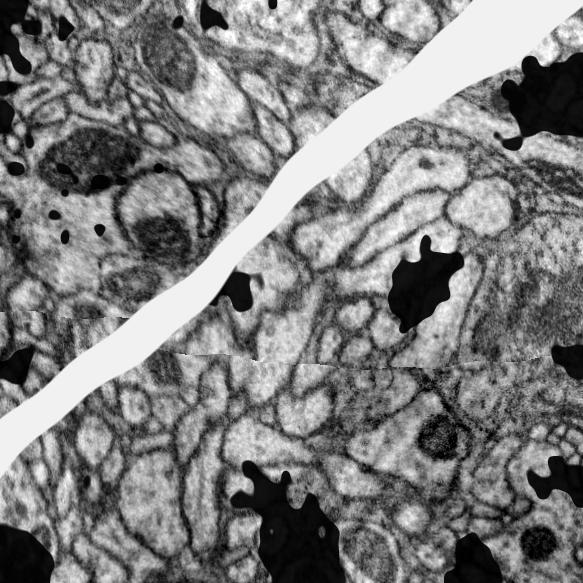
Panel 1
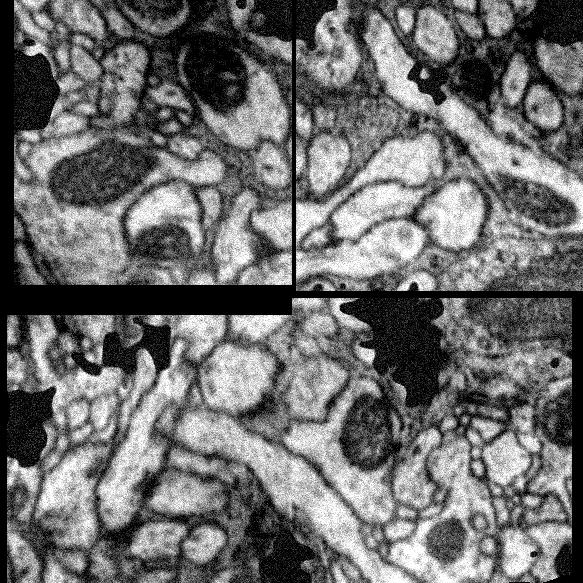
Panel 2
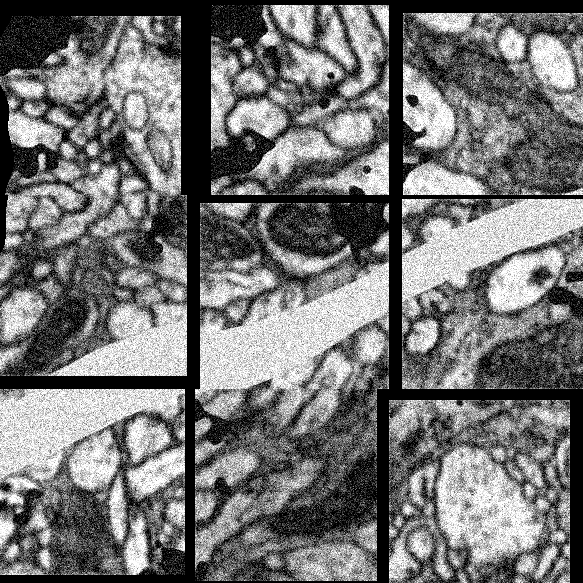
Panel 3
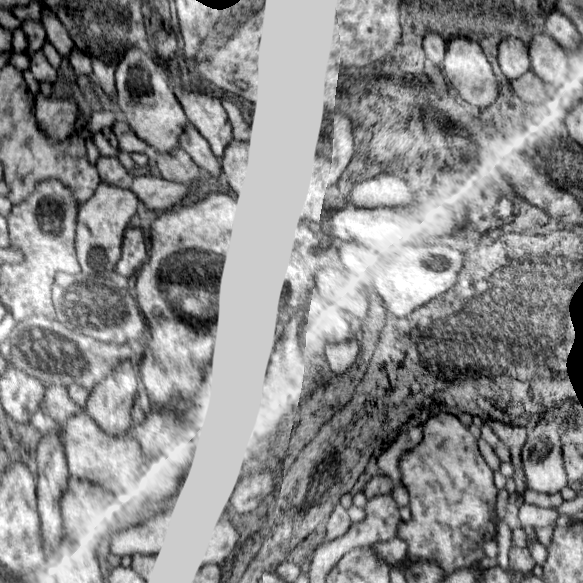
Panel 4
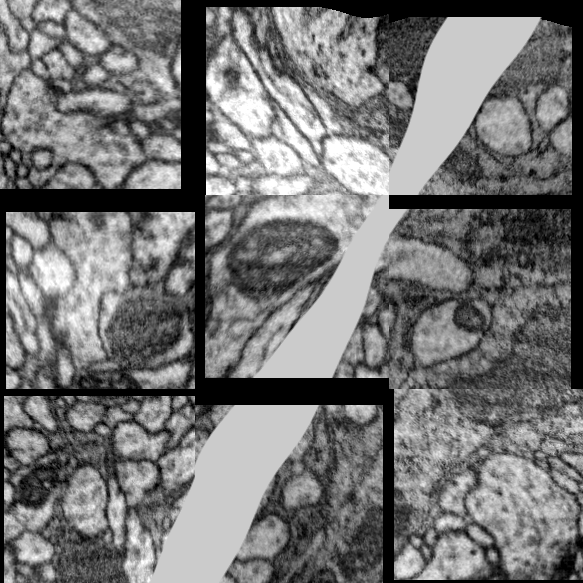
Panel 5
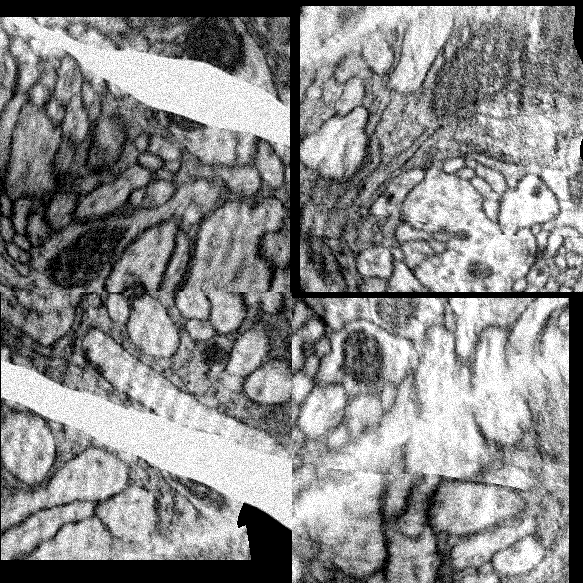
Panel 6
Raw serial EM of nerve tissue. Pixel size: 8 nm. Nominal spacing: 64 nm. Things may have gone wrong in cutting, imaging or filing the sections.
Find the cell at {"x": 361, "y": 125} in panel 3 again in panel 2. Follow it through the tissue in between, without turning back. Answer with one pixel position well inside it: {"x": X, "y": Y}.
{"x": 75, "y": 241}

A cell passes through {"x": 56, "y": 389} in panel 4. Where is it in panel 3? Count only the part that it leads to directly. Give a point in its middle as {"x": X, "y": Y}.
{"x": 146, "y": 296}

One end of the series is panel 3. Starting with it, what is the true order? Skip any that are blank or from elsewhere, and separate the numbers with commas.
3, 5, 4, 6, 1, 2

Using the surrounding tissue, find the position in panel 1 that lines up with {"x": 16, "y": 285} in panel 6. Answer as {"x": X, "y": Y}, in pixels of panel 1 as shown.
{"x": 16, "y": 187}

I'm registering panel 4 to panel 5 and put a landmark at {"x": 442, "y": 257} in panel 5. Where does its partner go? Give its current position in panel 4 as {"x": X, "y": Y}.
{"x": 380, "y": 217}

